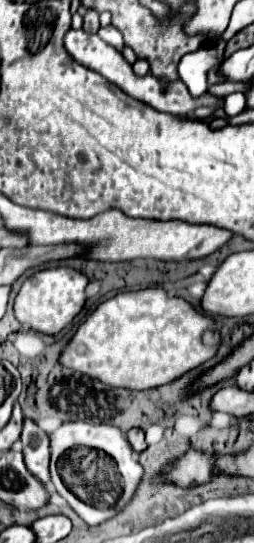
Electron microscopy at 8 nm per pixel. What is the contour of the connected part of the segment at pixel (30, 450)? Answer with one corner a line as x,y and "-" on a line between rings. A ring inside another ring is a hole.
24,418
24,430
20,436
24,444
24,462
26,468
40,480
48,482
48,464
50,464
50,436
30,418

